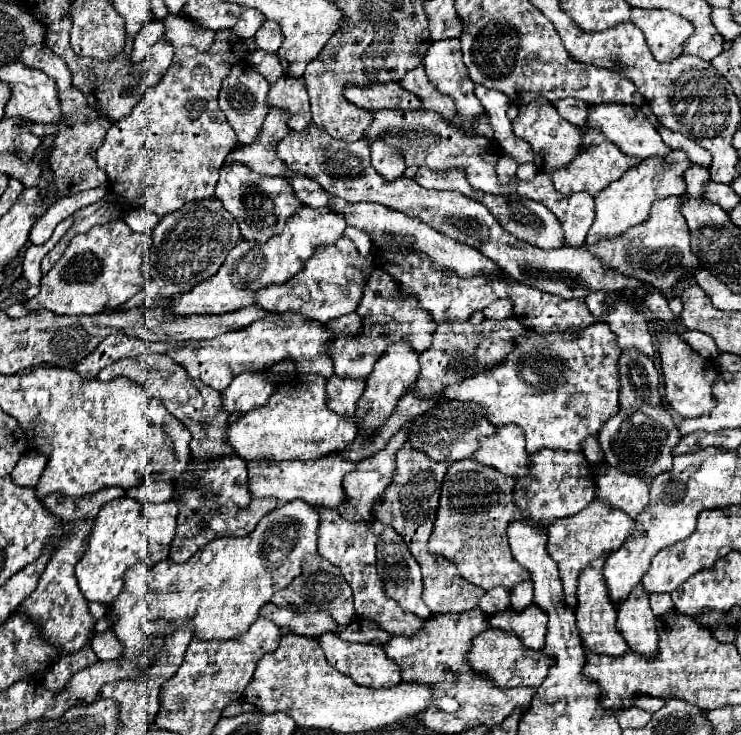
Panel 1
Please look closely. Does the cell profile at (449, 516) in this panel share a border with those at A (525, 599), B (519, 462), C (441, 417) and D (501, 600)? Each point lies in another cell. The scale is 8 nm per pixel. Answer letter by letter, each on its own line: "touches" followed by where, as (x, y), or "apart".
A: touches (519, 583)
B: touches (493, 468)
C: touches (461, 459)
D: touches (500, 587)

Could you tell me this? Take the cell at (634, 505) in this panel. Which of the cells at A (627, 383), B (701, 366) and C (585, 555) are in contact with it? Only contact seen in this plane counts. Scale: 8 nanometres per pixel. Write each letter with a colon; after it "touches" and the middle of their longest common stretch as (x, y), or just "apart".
A: touches (626, 471)
B: apart
C: touches (615, 507)

